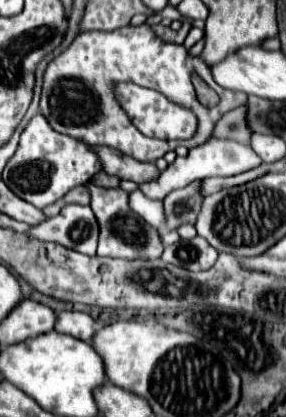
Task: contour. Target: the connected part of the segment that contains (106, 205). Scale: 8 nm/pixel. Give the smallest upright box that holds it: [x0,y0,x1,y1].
[89,184,163,260]

